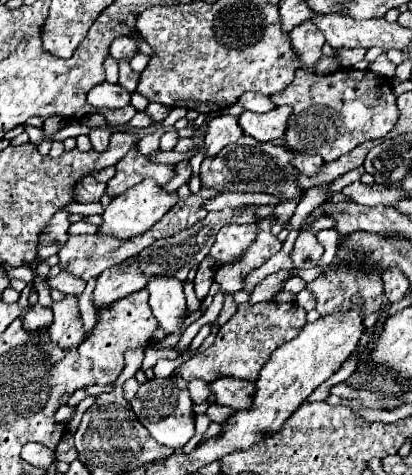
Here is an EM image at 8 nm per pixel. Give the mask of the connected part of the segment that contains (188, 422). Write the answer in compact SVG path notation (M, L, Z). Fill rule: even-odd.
M153 378L137 390L135 398L129 402L137 420L149 430L149 434L165 446L183 448L195 436L195 412L189 390L177 388L173 378Z

